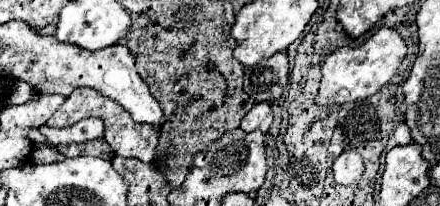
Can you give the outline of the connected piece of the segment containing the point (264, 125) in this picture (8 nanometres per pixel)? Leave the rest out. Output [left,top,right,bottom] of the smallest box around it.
[241,103,273,133]

